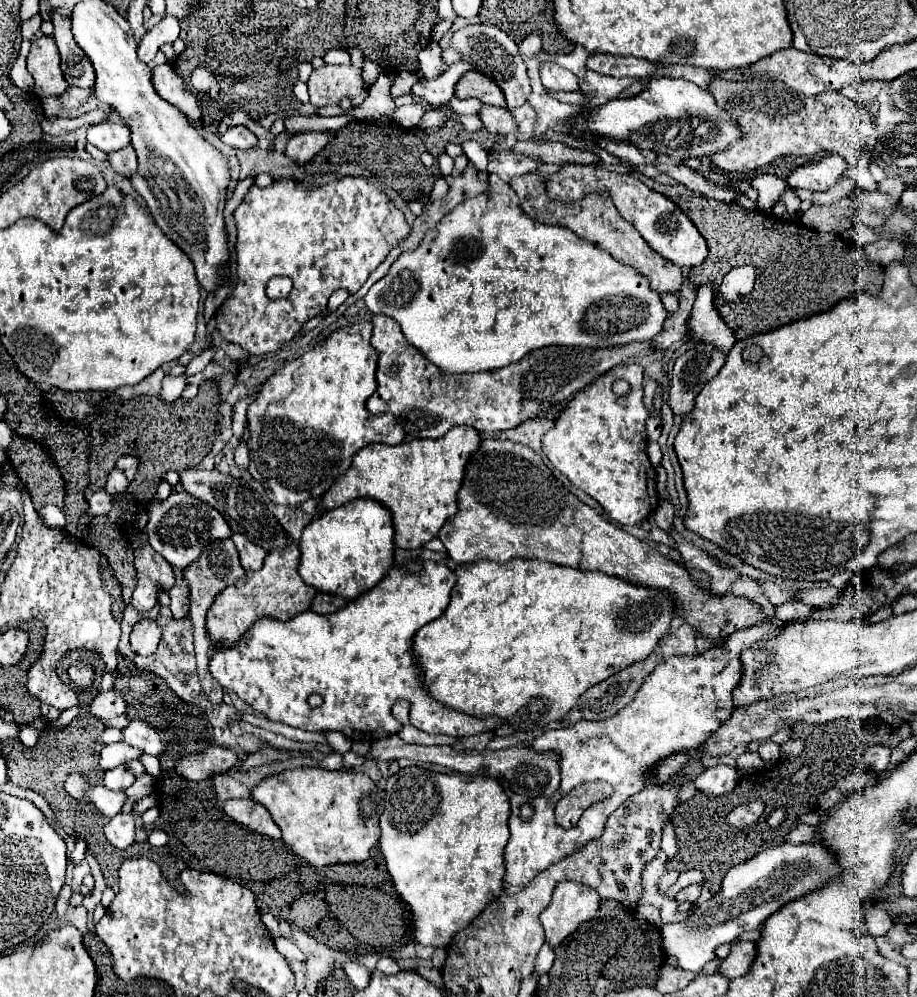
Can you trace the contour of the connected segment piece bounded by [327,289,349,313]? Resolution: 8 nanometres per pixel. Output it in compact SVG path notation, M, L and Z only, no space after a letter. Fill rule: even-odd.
M338 289L329 298L327 313L334 312L348 298L349 293L345 289Z

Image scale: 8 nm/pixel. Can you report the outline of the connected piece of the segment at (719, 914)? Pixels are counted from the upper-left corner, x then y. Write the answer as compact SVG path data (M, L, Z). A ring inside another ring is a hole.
M782 844L764 850L762 854L730 868L724 876L720 892L708 902L700 904L690 916L680 922L670 922L660 928L662 952L678 960L678 966L690 972L700 972L716 958L716 948L724 942L734 942L742 932L756 930L760 924L784 904L816 890L818 886L834 880L840 868L834 856L820 844Z

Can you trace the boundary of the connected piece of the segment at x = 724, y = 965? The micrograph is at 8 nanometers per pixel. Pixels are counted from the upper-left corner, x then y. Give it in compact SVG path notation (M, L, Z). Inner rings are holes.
M734 942L730 954L720 962L718 974L722 974L728 980L744 976L750 970L754 954L754 942Z

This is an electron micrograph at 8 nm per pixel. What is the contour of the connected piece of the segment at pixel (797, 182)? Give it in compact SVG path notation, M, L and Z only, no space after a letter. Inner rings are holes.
M834 154L834 156L826 156L814 164L806 164L796 168L788 178L788 186L790 188L808 188L814 192L826 192L828 188L832 188L846 172L848 162Z

